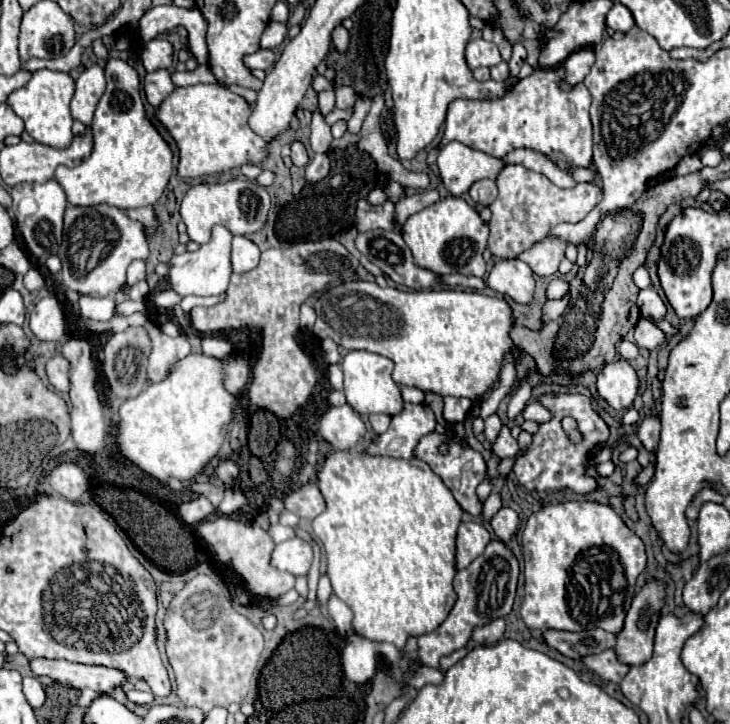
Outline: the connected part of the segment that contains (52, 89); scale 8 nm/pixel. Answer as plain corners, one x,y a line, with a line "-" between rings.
39,69
31,75
29,83
21,89
15,89
7,97
7,105
25,121
25,131
39,143
63,149
71,143
73,133
73,117
69,111
69,103
75,93
75,81
69,77
69,73
63,71
51,71
51,69

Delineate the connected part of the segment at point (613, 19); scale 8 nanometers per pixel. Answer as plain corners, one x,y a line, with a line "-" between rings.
615,3
615,5
611,7
611,11
607,13
605,23
607,23
607,27
611,27
613,31
623,31
623,33
627,33
627,31
635,25
631,11
629,11
625,5
621,5
621,3

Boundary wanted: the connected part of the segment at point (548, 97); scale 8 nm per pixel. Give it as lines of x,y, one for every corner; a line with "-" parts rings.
563,65
553,69
535,69
529,77
517,81
503,97
485,101
453,101
447,109
445,131
437,145
445,147
449,141
459,141
497,159
503,159
503,155
515,149
531,149
547,155
559,169
587,169
591,165
593,149
593,131
589,121
591,93
583,83
565,91
561,89
563,79

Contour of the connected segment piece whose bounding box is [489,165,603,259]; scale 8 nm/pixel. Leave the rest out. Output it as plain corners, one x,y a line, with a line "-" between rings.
505,165
497,177
497,187
499,195
489,205
493,213
489,221
489,251
499,259
519,257
525,249
545,239
559,223
579,223
603,197
595,183
577,183
573,189
561,189
545,175
525,169
523,165

